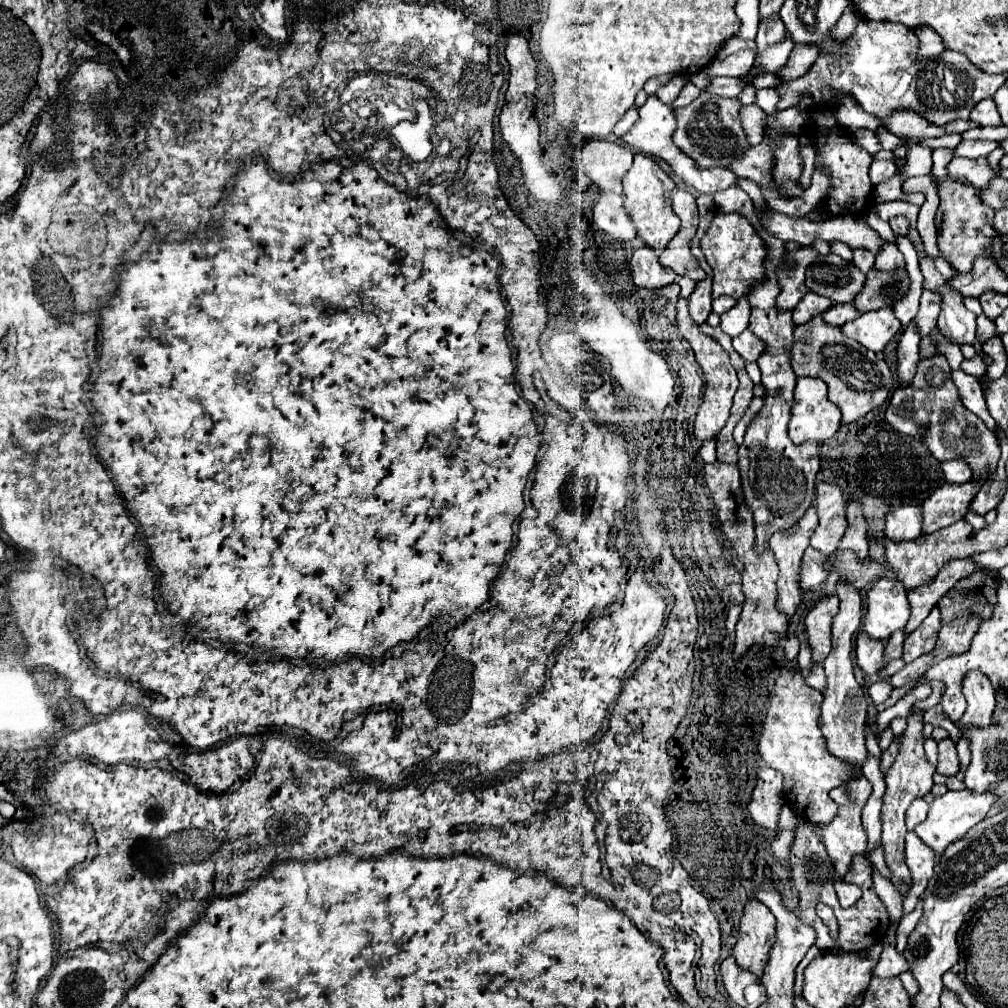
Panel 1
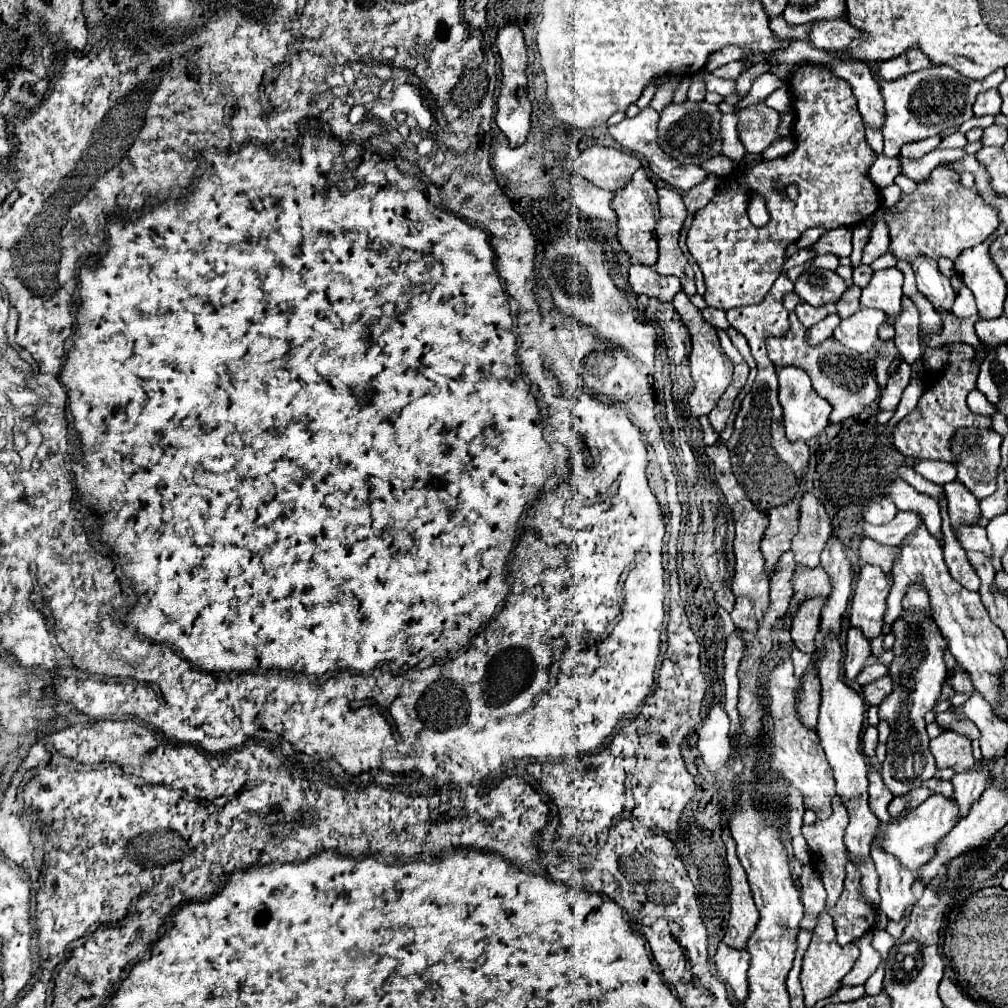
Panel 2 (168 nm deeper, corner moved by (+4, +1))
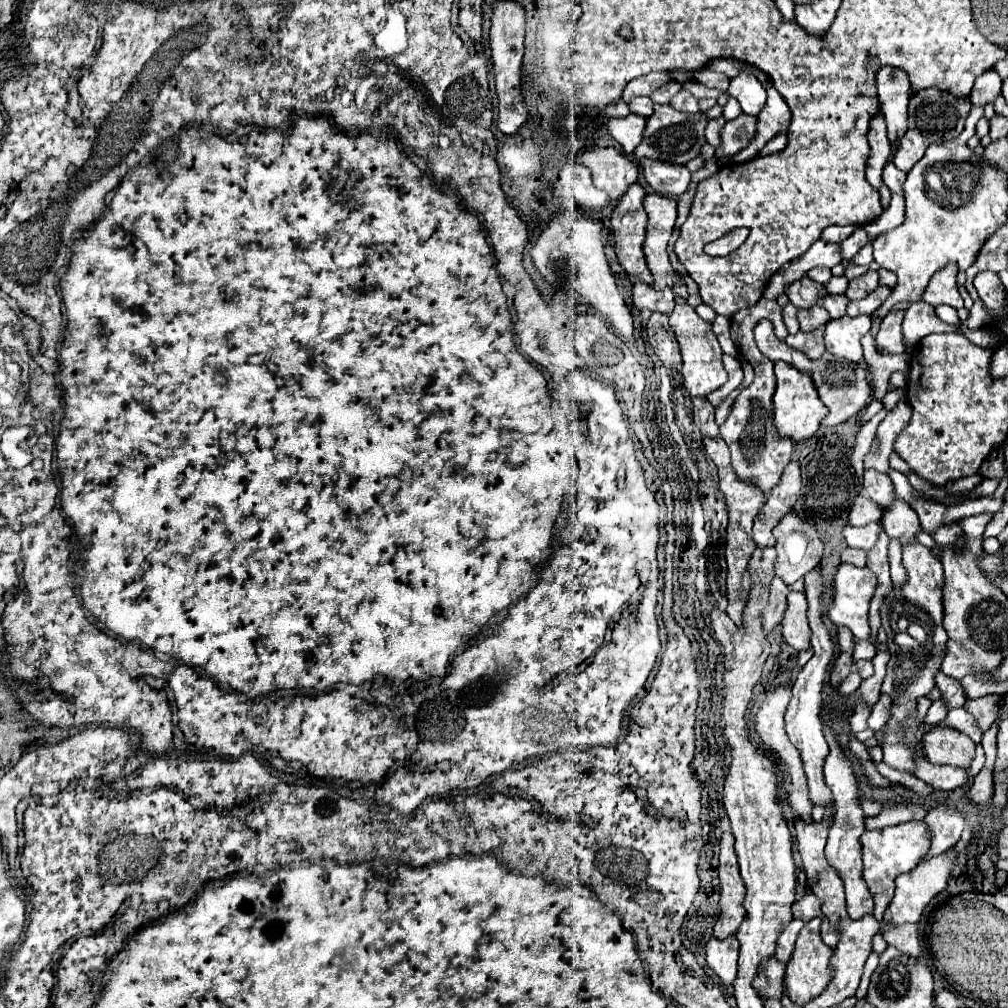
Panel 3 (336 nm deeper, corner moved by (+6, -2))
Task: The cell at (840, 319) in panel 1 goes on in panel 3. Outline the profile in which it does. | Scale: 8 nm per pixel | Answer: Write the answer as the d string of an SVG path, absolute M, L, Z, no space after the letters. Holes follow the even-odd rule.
M824 327L812 331L812 333L804 333L804 331L798 331L796 335L788 335L786 337L786 343L802 353L806 353L810 359L818 359L822 357L822 353L826 351L824 349Z

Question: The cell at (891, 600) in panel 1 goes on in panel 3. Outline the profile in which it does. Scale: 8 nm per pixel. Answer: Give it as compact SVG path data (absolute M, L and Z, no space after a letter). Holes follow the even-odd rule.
M842 563L834 575L834 597L828 617L832 623L848 627L856 641L870 637L868 607L876 585L876 575L868 567L860 569Z

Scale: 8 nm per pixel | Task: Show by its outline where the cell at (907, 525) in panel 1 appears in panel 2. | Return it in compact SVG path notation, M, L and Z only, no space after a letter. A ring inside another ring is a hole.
M882 498L878 502L870 502L862 510L862 518L870 524L888 524L896 514L896 506L892 504L890 498Z

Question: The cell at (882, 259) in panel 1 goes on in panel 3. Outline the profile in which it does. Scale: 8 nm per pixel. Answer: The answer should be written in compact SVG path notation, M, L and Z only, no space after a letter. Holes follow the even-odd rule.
M880 285L870 295L866 295L862 301L850 301L846 313L850 317L856 317L856 315L872 315L890 295L892 295L892 287Z

